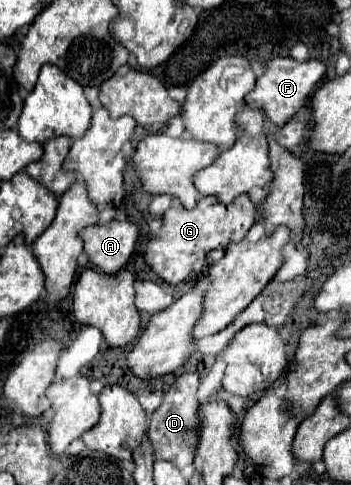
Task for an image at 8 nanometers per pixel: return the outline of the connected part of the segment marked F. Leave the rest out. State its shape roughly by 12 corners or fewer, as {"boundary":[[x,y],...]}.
{"boundary":[[276,57],[248,95],[282,127],[326,75],[318,59]]}

